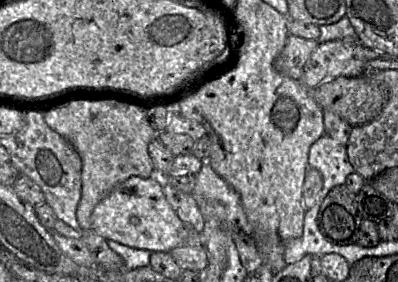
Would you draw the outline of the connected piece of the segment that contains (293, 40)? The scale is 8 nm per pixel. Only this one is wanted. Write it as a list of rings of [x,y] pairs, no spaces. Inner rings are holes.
[[[288,35],[283,50],[274,62],[275,70],[283,76],[299,81],[305,63],[318,45],[316,40]]]

